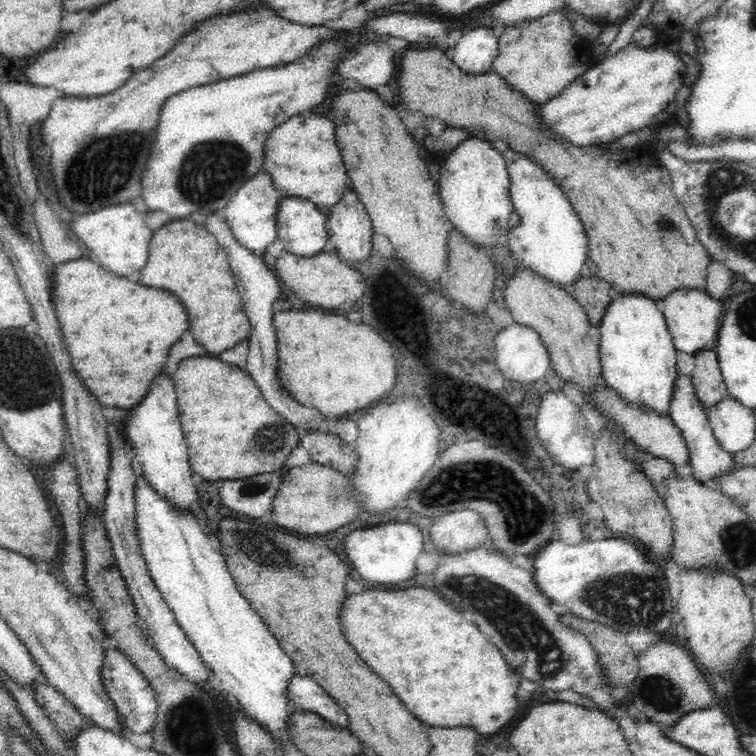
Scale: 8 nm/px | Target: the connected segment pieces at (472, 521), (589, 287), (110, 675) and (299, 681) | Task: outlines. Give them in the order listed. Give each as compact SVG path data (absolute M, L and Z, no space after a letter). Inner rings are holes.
M473 510L447 512L430 526L430 538L444 553L460 554L490 540L484 517Z
M587 271L580 276L570 290L570 295L584 307L588 320L596 332L606 306L619 294L608 285L608 282L587 274Z
M116 648L105 650L102 672L105 690L113 701L113 706L117 710L116 715L122 721L124 729L136 734L152 731L156 724L158 701L154 690L150 688L150 682L128 657Z
M296 675L292 678L292 684L288 684L288 699L299 711L312 712L342 728L348 726L348 715L324 688L309 676Z

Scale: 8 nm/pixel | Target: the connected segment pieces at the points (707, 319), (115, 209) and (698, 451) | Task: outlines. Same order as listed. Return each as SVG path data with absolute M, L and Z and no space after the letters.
M680 288L660 301L660 309L665 316L676 351L696 355L716 347L720 328L718 322L722 316L722 299L712 298L706 290Z
M131 202L126 204L112 204L104 206L96 212L82 214L74 220L72 231L82 240L88 248L90 257L98 258L98 262L104 269L118 276L128 276L130 272L136 272L146 266L148 248L152 239L153 230L147 226L147 213L140 214Z
M678 373L679 381L677 389L674 386L674 394L672 394L672 402L670 402L669 416L672 422L680 429L684 444L688 449L688 462L690 466L690 476L692 480L706 485L712 486L712 480L716 480L718 476L722 476L724 472L730 472L734 468L733 455L726 452L714 438L712 427L709 425L706 408L704 408L696 398L695 390L692 388L691 375Z

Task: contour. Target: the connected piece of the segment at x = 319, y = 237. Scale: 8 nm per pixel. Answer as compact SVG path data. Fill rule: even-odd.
M283 196L277 211L277 239L284 244L284 250L296 256L312 256L324 250L329 240L326 230L328 214L316 204L303 198Z

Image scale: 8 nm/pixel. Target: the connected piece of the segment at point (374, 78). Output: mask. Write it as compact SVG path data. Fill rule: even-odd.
M366 40L356 50L348 50L336 66L340 78L350 78L363 88L376 90L396 74L396 56L386 42Z

